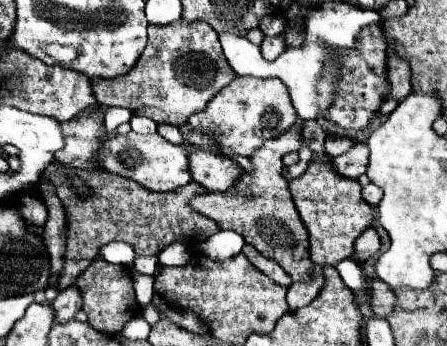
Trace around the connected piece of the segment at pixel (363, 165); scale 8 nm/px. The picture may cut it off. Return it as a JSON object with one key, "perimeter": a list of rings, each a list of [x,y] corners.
{"perimeter":[[[355,143],[345,155],[333,157],[331,163],[337,169],[337,173],[341,173],[343,177],[357,179],[359,175],[363,175],[367,171],[367,165],[369,165],[369,149],[363,143]]]}

